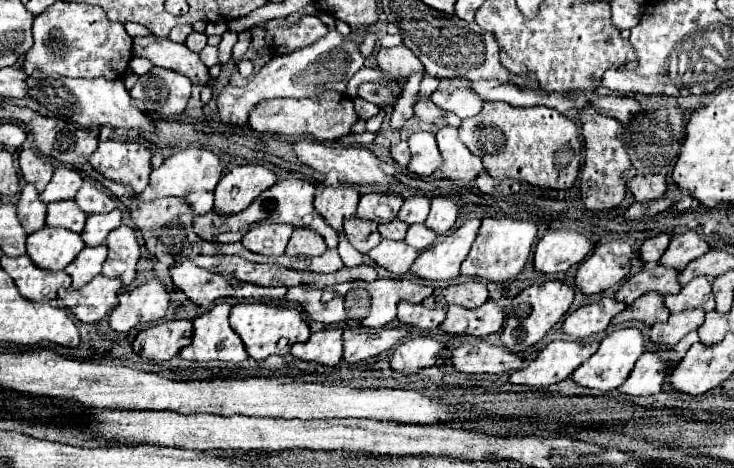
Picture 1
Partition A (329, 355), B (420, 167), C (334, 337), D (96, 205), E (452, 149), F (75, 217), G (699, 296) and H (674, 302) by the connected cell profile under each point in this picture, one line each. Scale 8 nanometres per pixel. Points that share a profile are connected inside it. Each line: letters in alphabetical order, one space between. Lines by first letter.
A C
B
D
E
F
G H

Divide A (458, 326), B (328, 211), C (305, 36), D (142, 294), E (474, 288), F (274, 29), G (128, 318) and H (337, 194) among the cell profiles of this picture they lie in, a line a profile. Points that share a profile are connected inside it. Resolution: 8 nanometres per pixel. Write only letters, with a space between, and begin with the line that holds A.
A
B H
C F
D G
E

